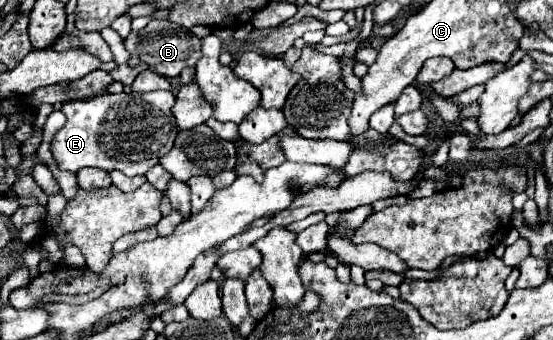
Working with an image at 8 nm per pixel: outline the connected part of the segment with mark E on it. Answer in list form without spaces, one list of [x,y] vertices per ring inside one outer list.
[[[171,91],[153,93],[103,93],[91,99],[63,103],[67,123],[55,133],[51,151],[57,165],[69,173],[77,173],[81,167],[99,167],[105,171],[119,169],[125,175],[145,175],[159,159],[171,151],[177,127],[171,107],[175,97]]]

